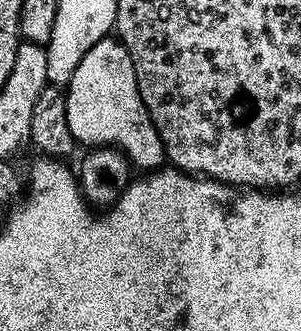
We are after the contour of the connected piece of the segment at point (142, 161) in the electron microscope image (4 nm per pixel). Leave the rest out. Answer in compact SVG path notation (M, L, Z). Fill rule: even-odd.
M116 37L101 38L79 60L79 68L75 68L75 76L71 76L64 95L67 124L77 144L85 148L116 146L141 172L152 172L166 165L163 140L159 140L159 132L139 96L129 50Z

